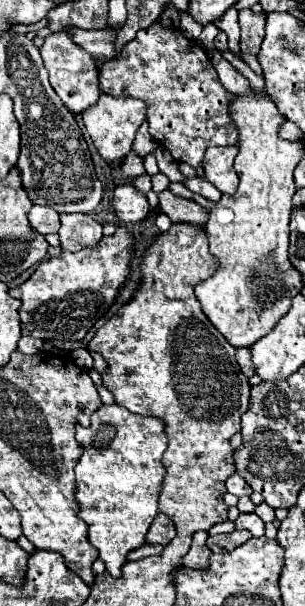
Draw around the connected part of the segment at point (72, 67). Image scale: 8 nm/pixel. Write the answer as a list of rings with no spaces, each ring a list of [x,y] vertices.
[[[66,31],[48,35],[44,39],[44,45],[40,47],[40,53],[44,59],[44,67],[48,71],[48,77],[50,77],[50,85],[54,87],[54,91],[58,93],[58,97],[70,111],[82,113],[84,109],[88,109],[90,105],[98,101],[100,89],[98,89],[98,73],[96,73],[94,57],[90,57],[90,53],[86,53],[82,47],[72,43]]]

